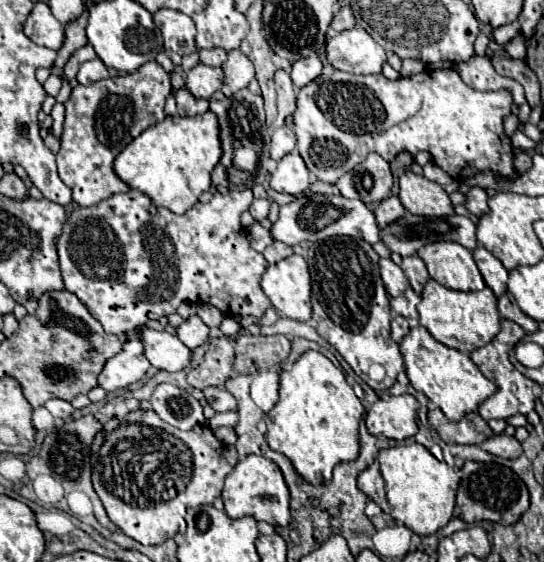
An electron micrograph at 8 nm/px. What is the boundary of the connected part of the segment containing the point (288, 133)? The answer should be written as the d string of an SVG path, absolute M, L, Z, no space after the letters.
M282 126L274 132L272 136L272 146L270 146L270 156L274 160L280 160L282 156L286 156L288 152L292 152L296 148L296 136L288 126Z

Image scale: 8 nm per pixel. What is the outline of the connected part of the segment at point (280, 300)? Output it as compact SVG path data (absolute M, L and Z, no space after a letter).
M298 254L268 266L262 276L262 290L272 306L292 320L310 320L310 272L306 260Z

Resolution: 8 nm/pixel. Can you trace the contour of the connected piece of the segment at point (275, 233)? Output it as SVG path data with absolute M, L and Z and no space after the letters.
M300 194L294 202L280 206L278 220L270 228L270 236L278 242L288 246L302 244L302 242L316 242L330 236L352 236L362 238L368 244L376 244L378 238L378 224L374 214L366 208L360 200L348 200L344 196L328 196L328 194Z

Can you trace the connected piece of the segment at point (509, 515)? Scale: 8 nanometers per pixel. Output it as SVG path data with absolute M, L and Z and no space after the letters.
M466 462L462 468L462 482L456 492L456 506L460 508L460 518L468 524L478 520L490 520L504 526L514 524L528 510L528 488L526 484L502 464Z

